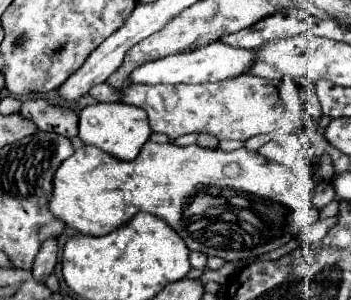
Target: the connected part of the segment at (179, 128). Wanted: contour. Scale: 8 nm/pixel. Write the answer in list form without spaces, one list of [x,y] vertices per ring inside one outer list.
[[[240,75],[226,81],[216,83],[202,83],[202,85],[130,85],[122,91],[122,101],[128,105],[142,107],[148,113],[148,121],[152,131],[166,133],[172,141],[186,133],[210,133],[218,139],[240,139],[246,141],[260,133],[290,133],[302,127],[302,107],[300,109],[288,109],[284,101],[280,99],[278,87],[272,85],[272,81],[256,77],[256,75]]]

